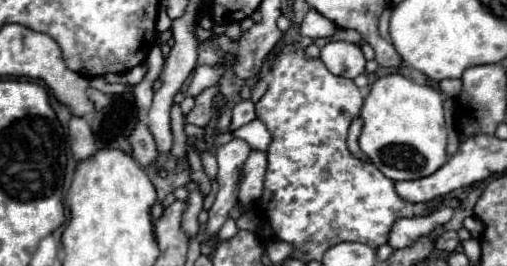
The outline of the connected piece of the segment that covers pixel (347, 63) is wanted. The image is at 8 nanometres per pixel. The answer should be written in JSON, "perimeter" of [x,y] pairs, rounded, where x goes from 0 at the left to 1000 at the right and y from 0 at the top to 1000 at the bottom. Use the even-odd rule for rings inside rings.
{"perimeter":[[[649,158],[633,180],[633,226],[665,286],[700,293],[720,271],[720,211],[704,165]]]}

